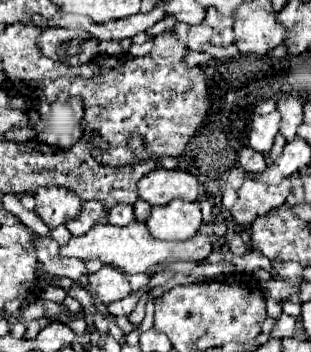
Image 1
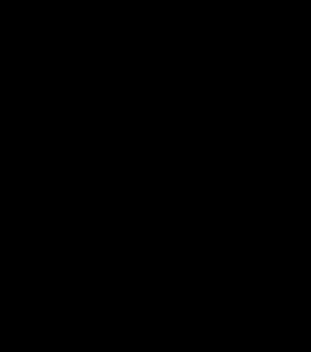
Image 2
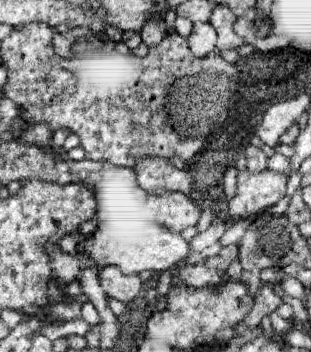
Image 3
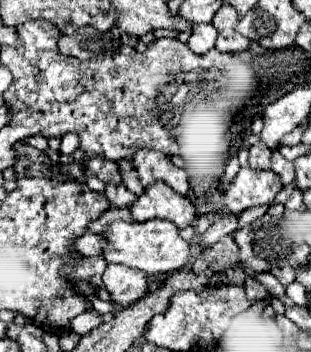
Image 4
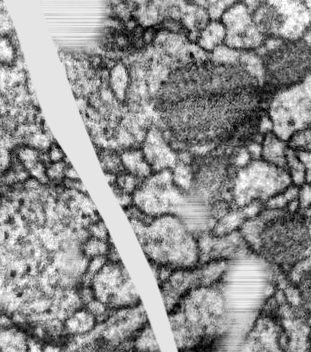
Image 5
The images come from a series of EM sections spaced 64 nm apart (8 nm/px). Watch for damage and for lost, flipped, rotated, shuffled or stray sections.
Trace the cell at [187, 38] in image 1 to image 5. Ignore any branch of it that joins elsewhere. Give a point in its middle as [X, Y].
[215, 33]

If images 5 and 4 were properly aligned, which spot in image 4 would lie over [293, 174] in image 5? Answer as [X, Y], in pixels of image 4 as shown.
[280, 180]

